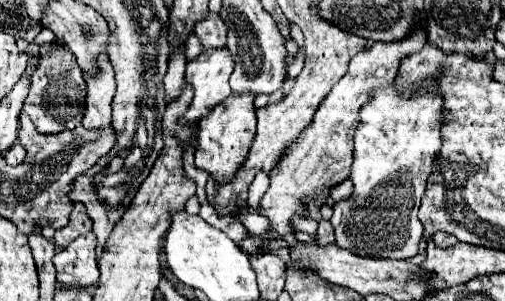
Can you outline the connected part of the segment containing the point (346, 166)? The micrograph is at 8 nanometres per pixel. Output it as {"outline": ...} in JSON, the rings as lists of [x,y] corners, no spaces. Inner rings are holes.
{"outline":[[[415,29],[407,39],[395,43],[373,43],[367,51],[357,53],[349,61],[347,73],[335,83],[329,97],[321,101],[321,109],[317,119],[283,151],[279,165],[271,169],[269,189],[259,201],[259,211],[269,219],[273,237],[269,235],[247,235],[241,243],[237,243],[243,253],[259,257],[267,251],[267,241],[281,239],[287,233],[295,233],[291,225],[293,215],[303,215],[313,221],[321,221],[321,207],[327,203],[329,189],[349,179],[351,163],[353,163],[353,133],[359,125],[359,111],[365,101],[369,101],[369,91],[373,87],[389,87],[399,71],[399,61],[407,53],[417,53],[423,49],[427,39],[423,37],[423,29]]]}

